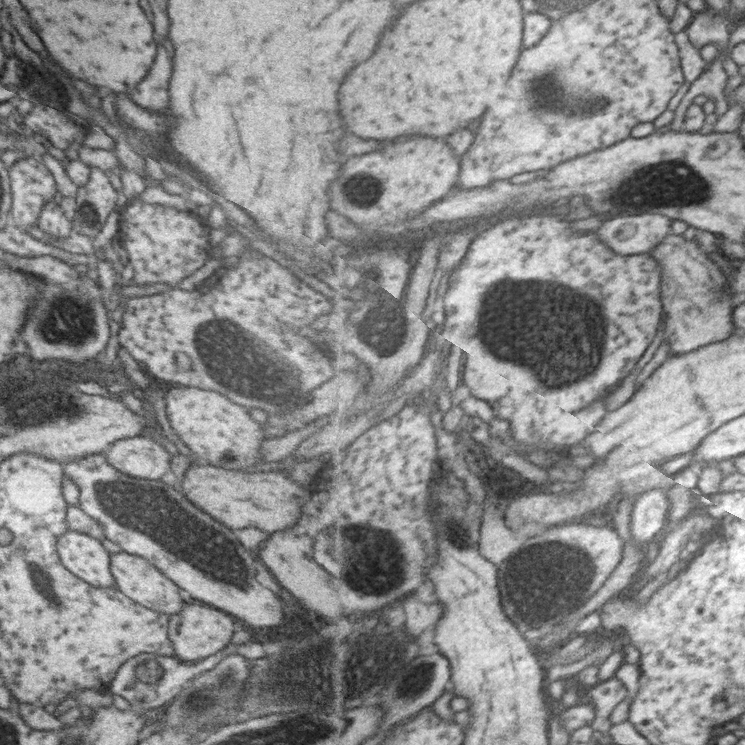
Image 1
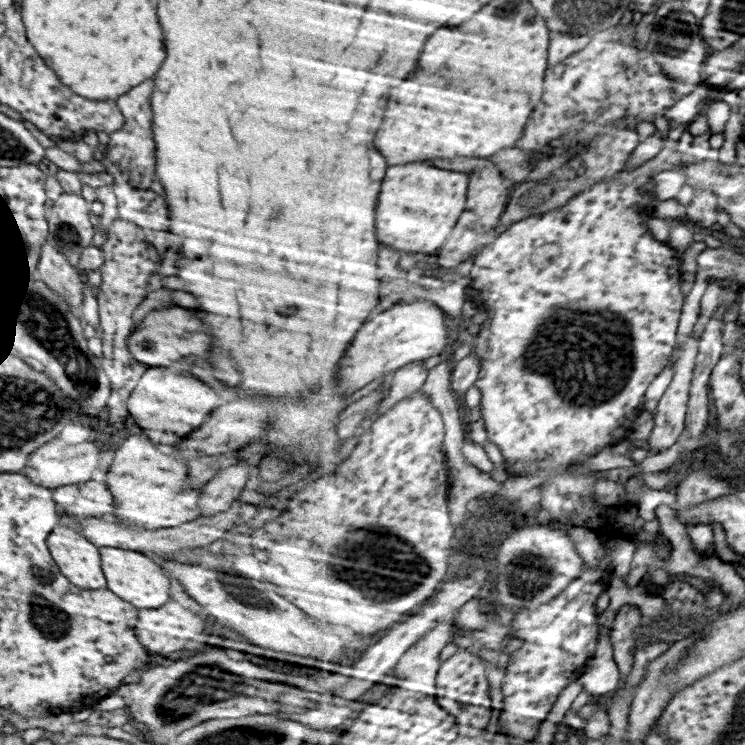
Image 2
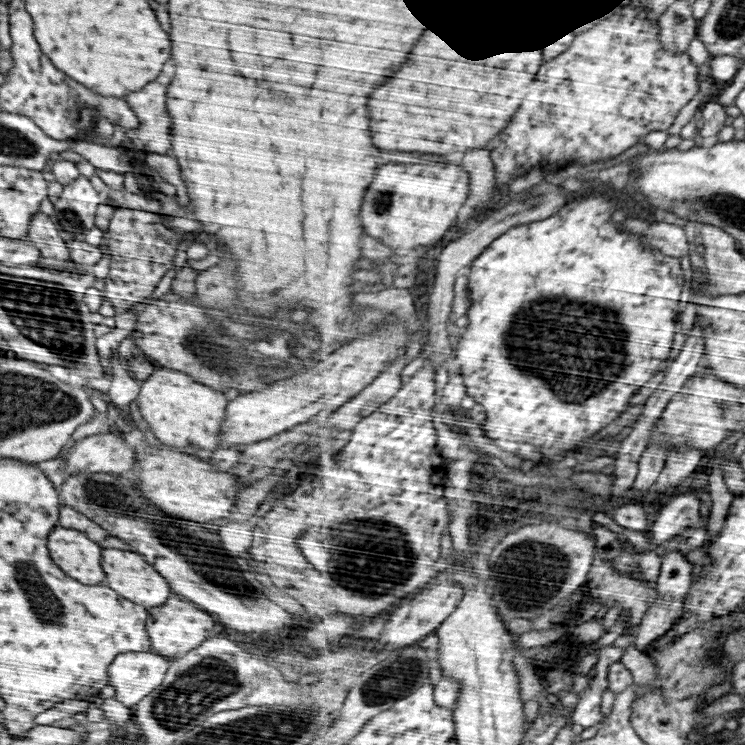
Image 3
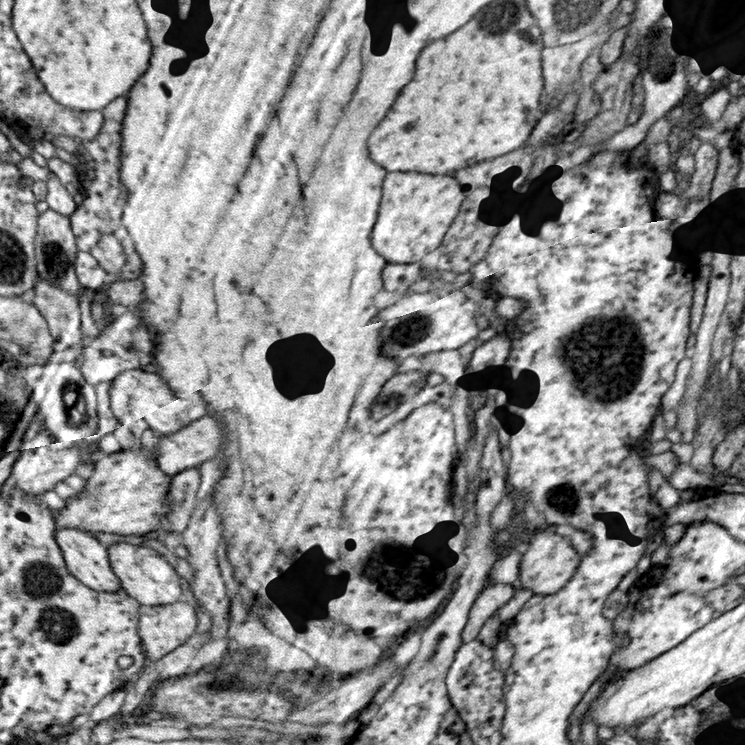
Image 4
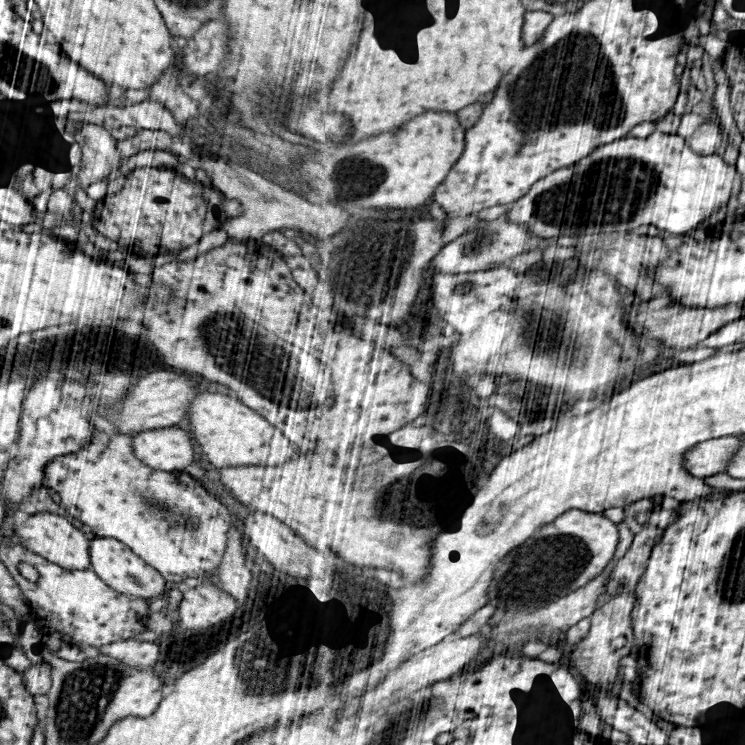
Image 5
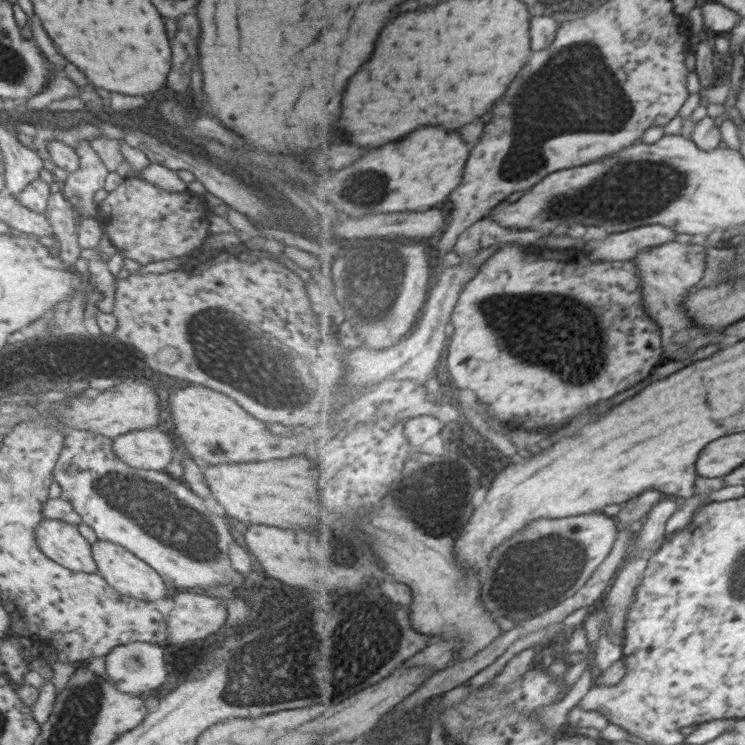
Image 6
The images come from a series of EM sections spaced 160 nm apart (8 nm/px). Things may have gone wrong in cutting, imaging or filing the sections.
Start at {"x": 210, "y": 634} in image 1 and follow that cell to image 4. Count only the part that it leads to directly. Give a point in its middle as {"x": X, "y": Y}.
{"x": 162, "y": 629}

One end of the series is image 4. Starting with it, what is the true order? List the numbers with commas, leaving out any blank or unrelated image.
4, 2, 3, 1, 6, 5

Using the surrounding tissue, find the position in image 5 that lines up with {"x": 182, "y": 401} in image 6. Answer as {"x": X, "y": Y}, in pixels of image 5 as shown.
{"x": 182, "y": 401}

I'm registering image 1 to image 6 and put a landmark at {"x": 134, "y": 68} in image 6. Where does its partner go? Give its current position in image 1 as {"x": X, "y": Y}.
{"x": 120, "y": 60}

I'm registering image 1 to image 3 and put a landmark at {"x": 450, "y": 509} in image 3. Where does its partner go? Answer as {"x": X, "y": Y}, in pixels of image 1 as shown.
{"x": 464, "y": 517}

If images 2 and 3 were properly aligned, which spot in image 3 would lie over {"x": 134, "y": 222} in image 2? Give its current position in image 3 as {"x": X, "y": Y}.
{"x": 134, "y": 222}

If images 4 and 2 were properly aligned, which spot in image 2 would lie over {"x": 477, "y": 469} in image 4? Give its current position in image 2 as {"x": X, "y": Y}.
{"x": 466, "y": 472}

